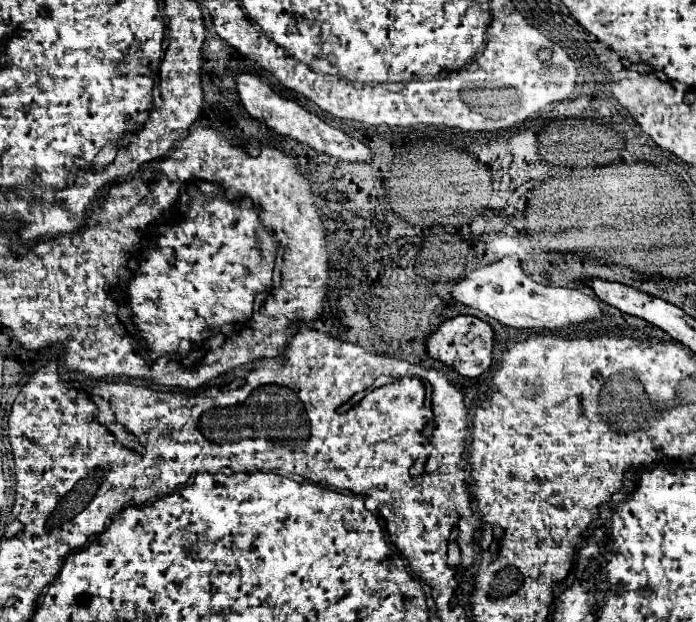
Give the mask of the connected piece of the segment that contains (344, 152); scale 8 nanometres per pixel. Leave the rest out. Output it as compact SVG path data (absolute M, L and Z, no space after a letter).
M241 73L235 77L237 81L237 93L241 97L241 103L243 107L247 109L247 113L253 117L253 119L259 119L263 121L267 127L271 127L273 131L281 133L281 135L287 135L299 143L305 143L309 147L313 147L317 153L325 153L325 155L331 155L335 159L343 159L343 161L369 161L371 159L371 149L367 145L363 145L361 141L345 135L341 129L337 127L331 127L327 123L323 123L317 115L305 111L301 105L297 105L295 101L291 99L285 99L281 95L277 95L265 81L261 81L259 77L255 75L249 75L249 73Z

